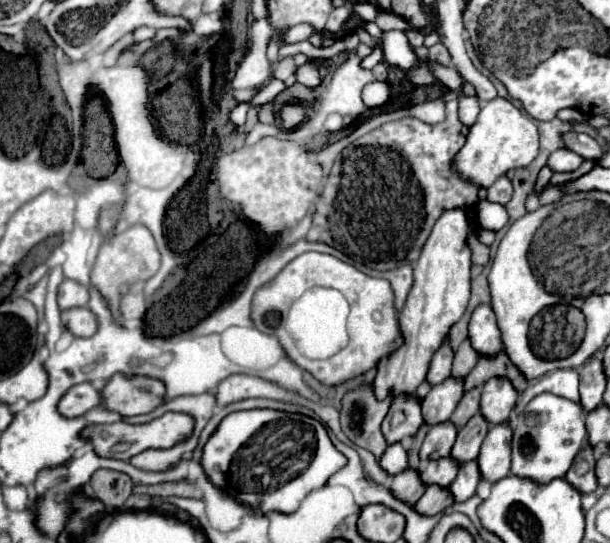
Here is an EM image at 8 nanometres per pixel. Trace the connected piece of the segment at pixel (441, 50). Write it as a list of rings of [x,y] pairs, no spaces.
[[[437,43],[429,49],[429,59],[431,61],[437,61],[437,63],[443,63],[445,67],[453,67],[451,63],[451,55],[447,51],[447,47],[443,47],[443,43]]]

